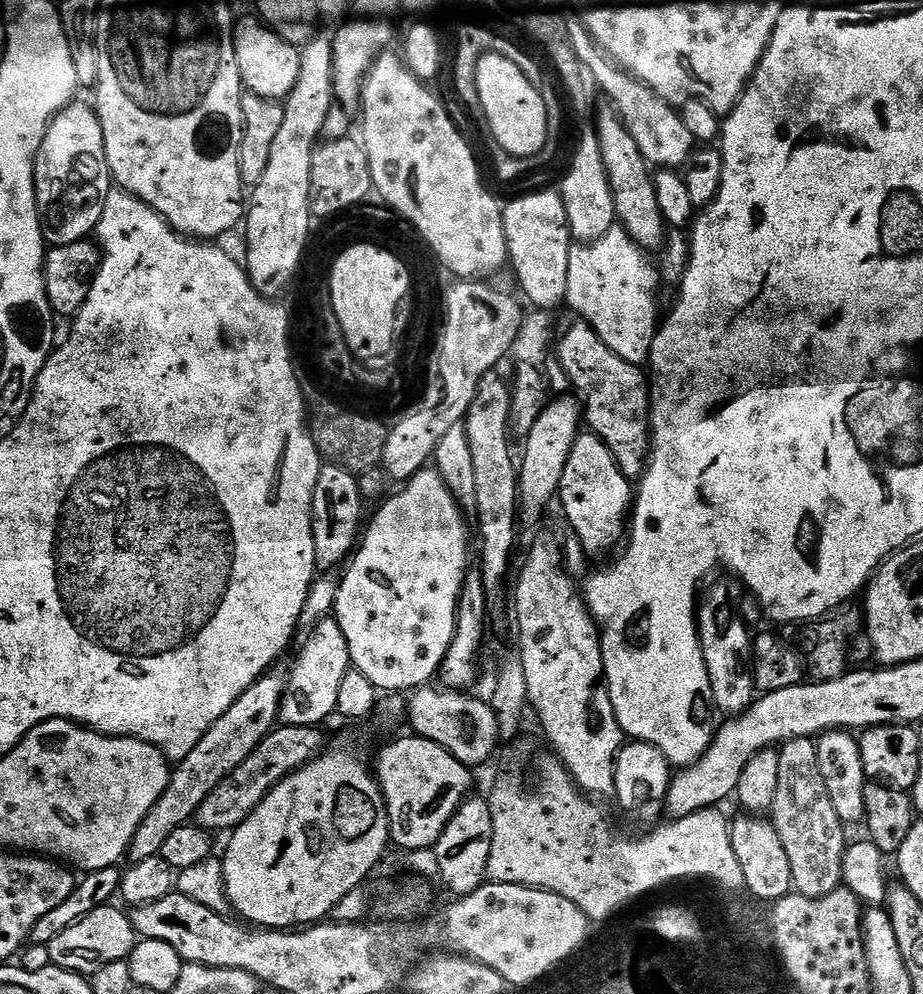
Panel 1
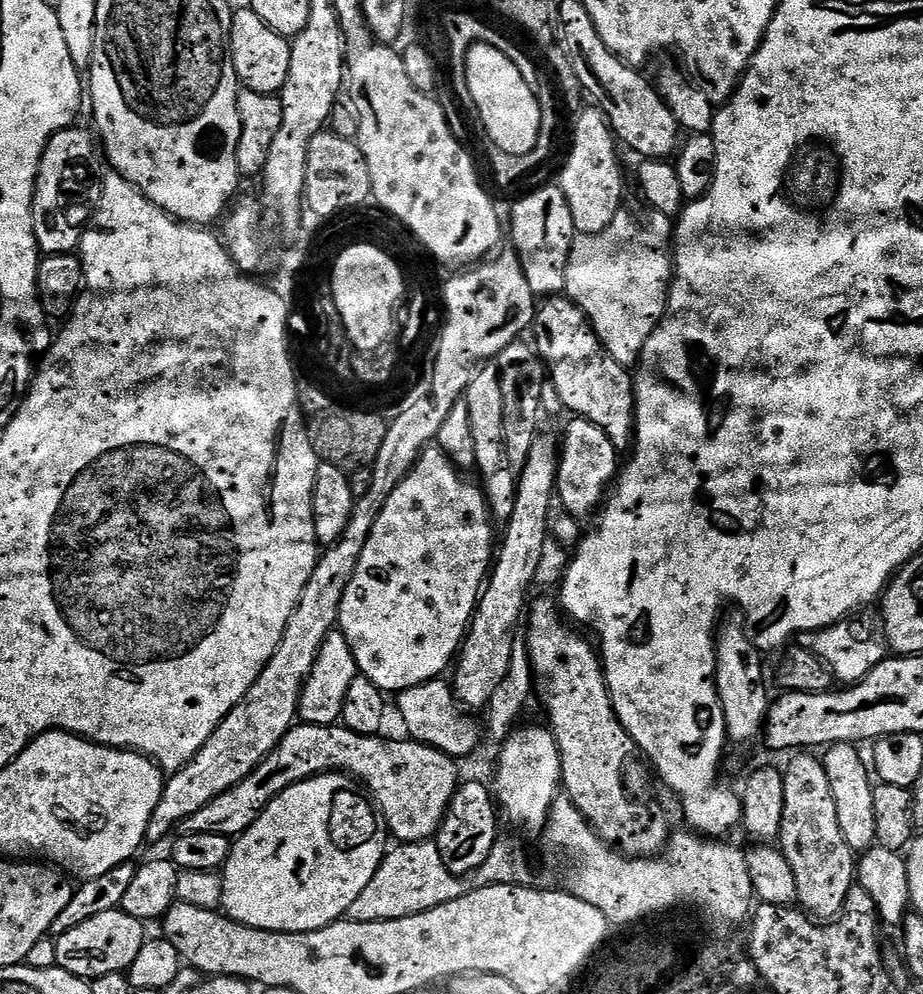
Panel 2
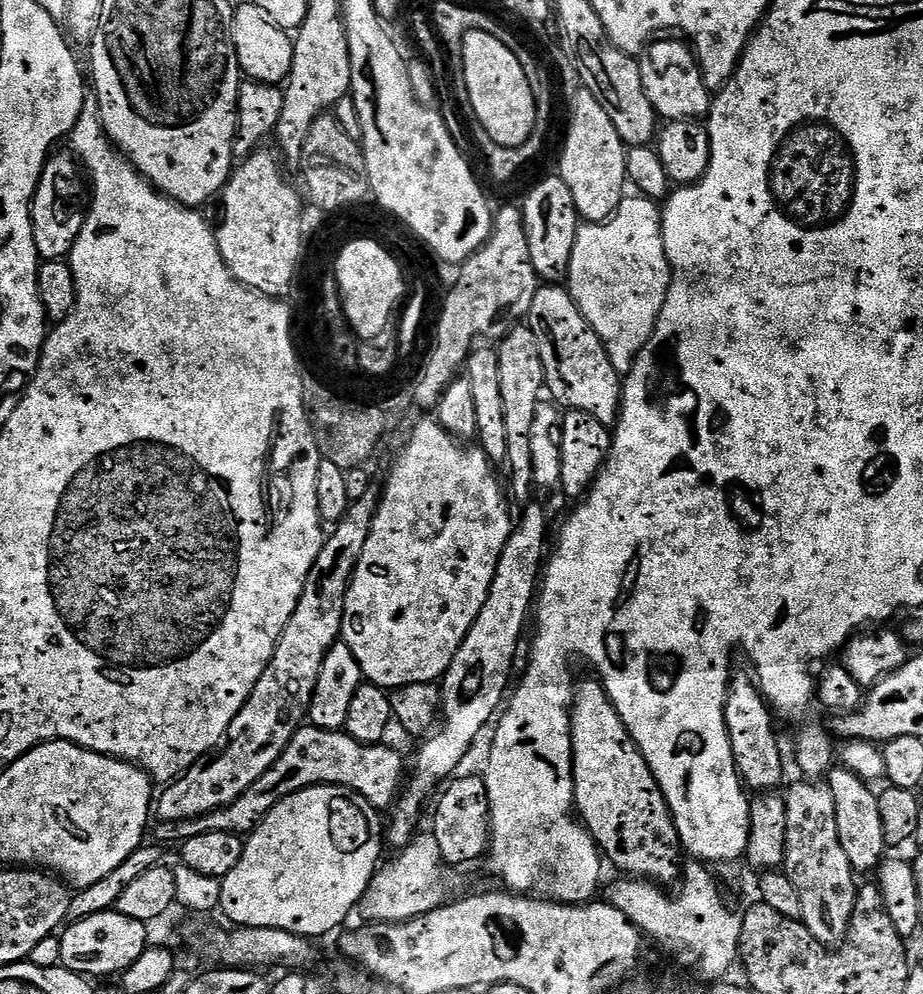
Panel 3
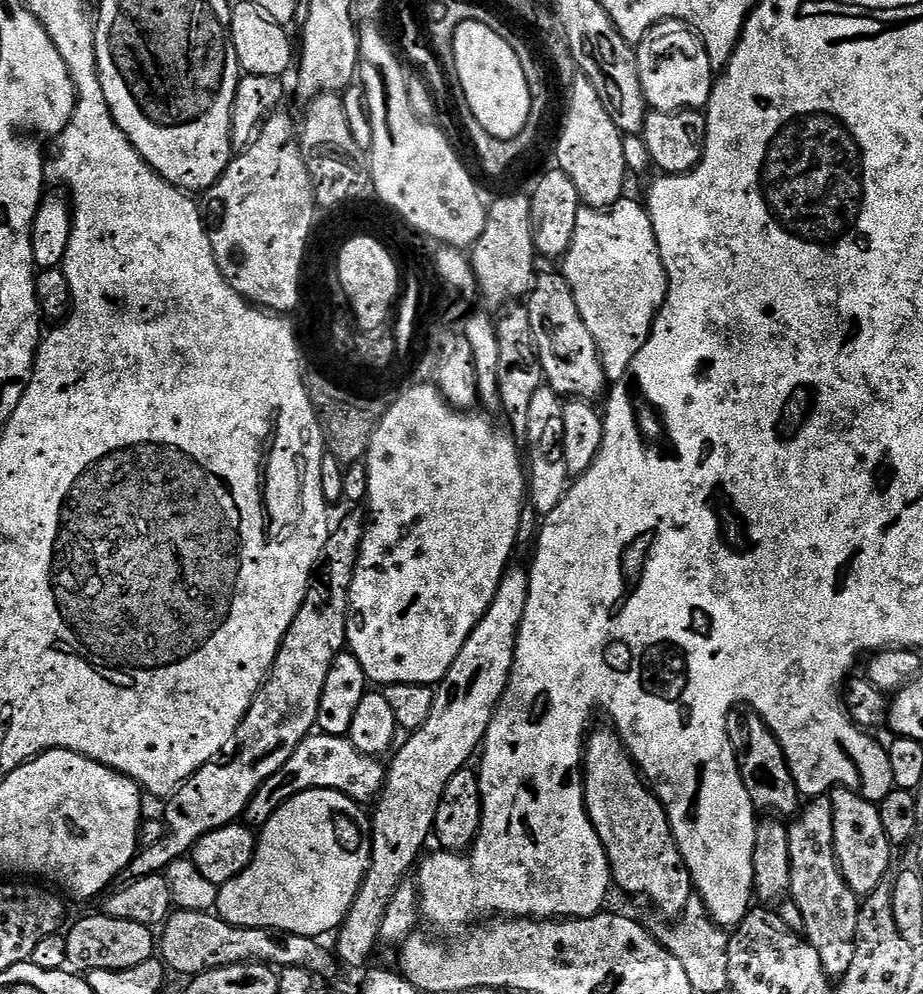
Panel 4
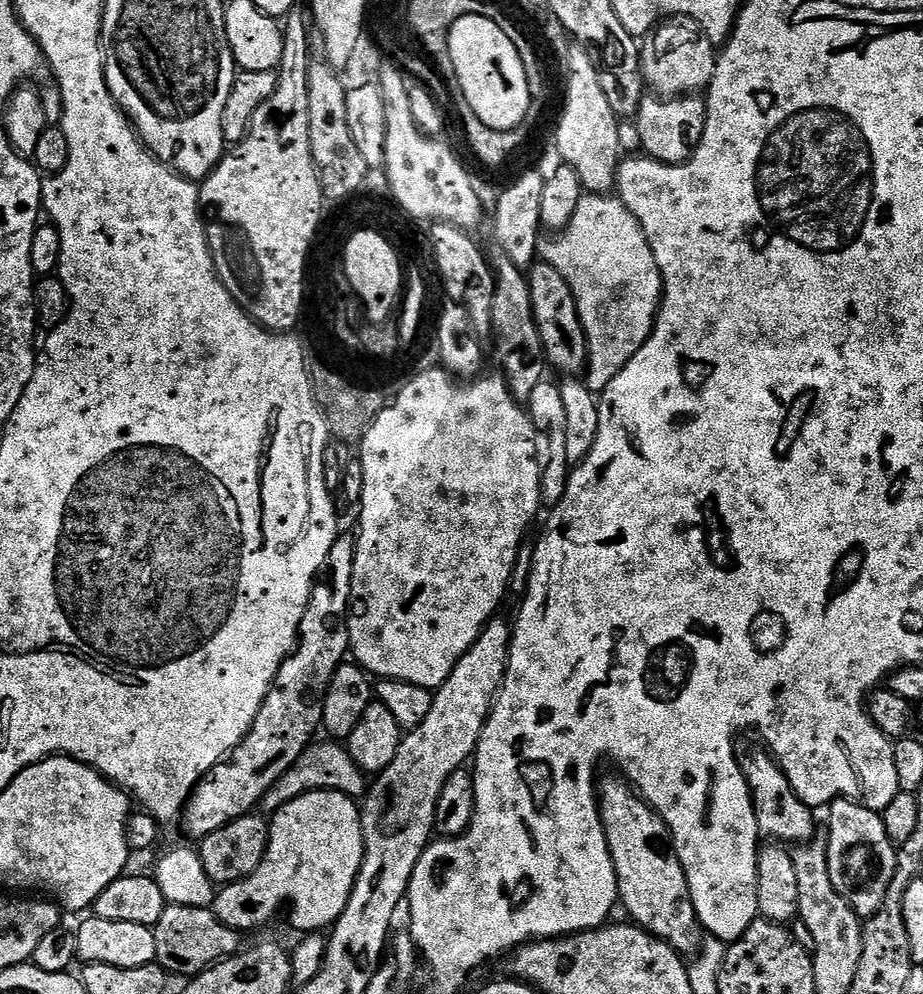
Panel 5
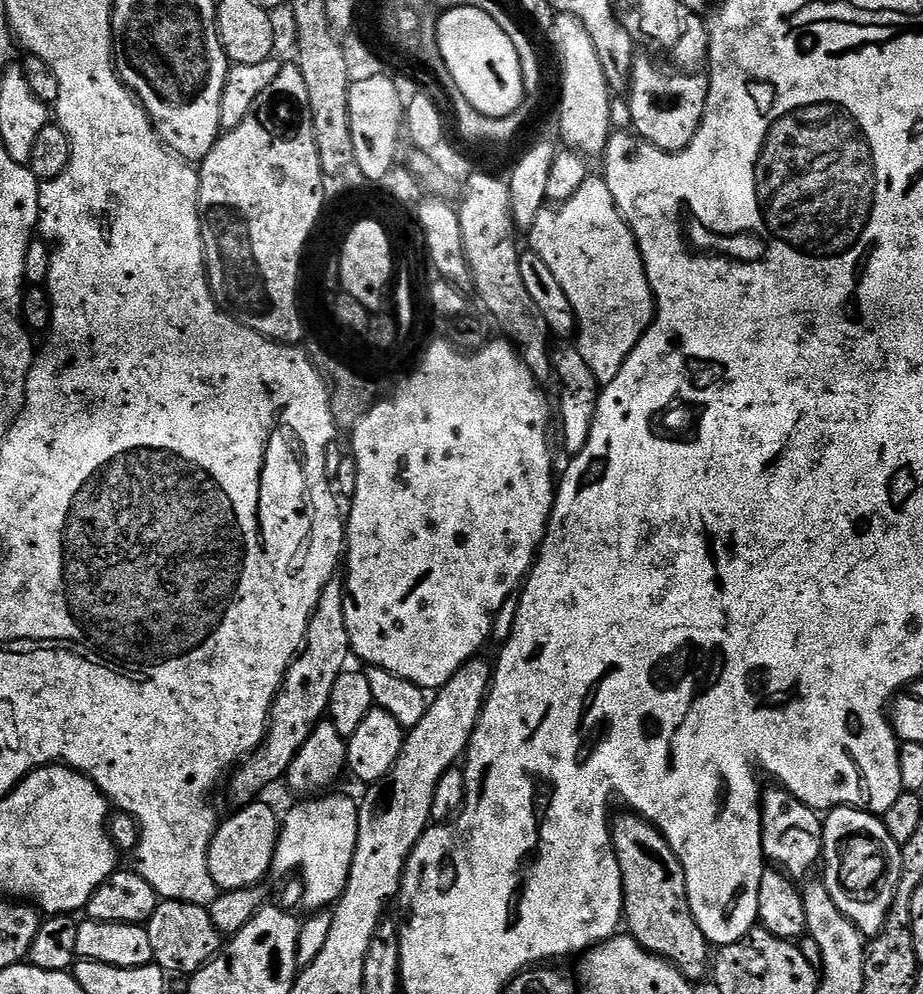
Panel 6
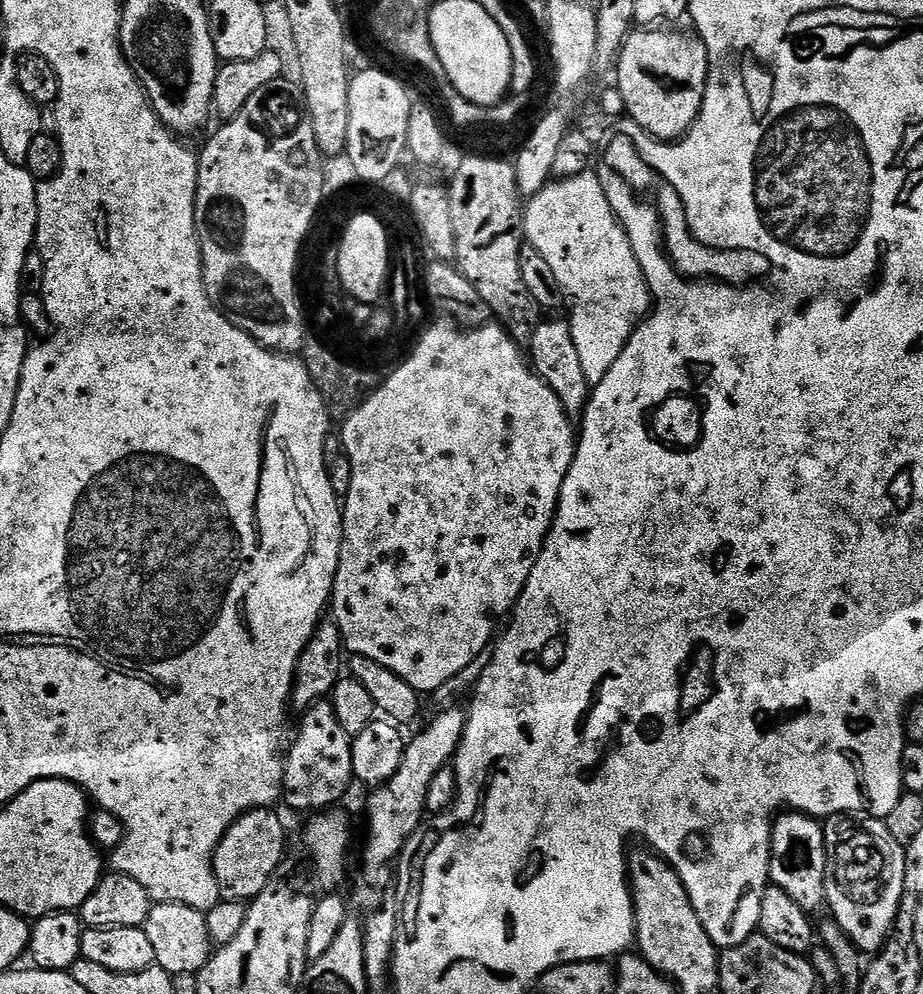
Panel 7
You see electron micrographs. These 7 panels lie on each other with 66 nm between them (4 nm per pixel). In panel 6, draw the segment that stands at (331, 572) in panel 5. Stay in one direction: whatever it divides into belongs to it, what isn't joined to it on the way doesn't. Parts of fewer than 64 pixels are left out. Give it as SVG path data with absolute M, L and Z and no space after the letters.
M333 578L320 591L318 606L312 611L308 638L304 641L295 660L292 661L284 676L284 684L278 690L276 700L272 703L272 715L268 718L268 734L266 743L257 748L231 773L232 796L237 805L248 805L255 801L260 791L267 784L287 773L288 767L294 762L295 756L305 746L311 732L317 724L325 719L330 694L334 694L334 682L338 682L344 664L350 657L348 631L346 630L346 614L344 598L346 584L343 579Z

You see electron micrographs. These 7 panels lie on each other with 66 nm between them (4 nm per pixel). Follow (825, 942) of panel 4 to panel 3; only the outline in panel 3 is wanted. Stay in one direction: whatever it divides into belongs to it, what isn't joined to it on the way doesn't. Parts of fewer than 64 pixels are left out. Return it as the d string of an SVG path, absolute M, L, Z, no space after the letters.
M824 782L787 785L786 858L783 871L787 873L799 901L802 902L801 921L819 944L839 946L848 938L850 918L854 914L858 891L857 873L852 871L850 858L842 850L838 838L838 814L834 810L834 794Z

